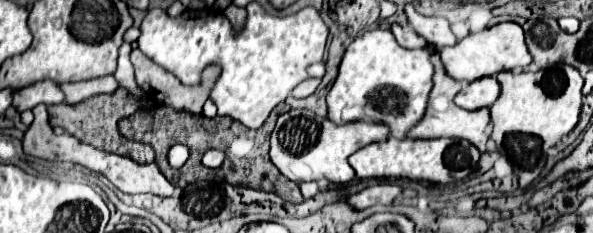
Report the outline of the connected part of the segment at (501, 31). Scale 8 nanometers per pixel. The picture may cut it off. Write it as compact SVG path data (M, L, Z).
M498 23L480 33L472 33L454 47L440 49L440 57L444 61L446 73L460 83L472 83L474 79L484 75L498 75L500 71L520 71L532 63L524 43L524 31L518 23Z

